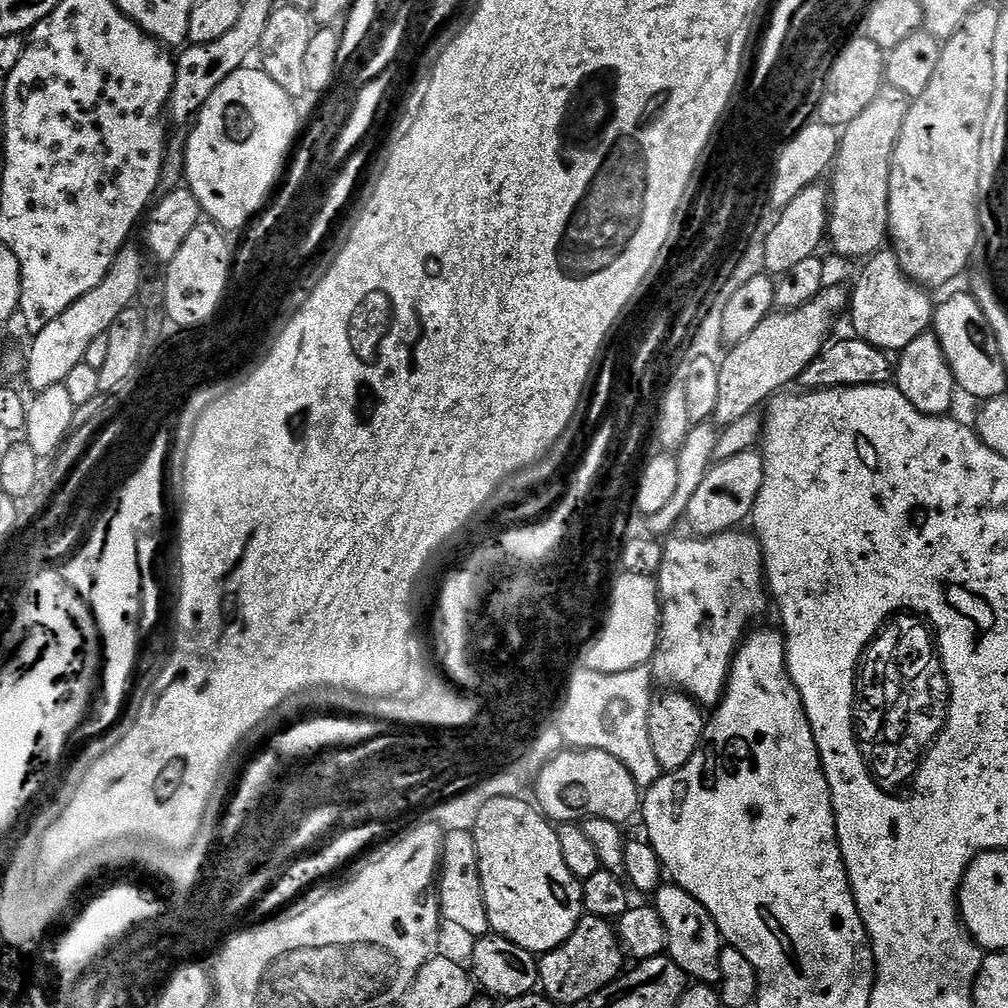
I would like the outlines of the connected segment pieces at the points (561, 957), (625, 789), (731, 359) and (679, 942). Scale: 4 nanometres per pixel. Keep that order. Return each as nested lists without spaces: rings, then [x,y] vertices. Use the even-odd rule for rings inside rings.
[[[585,914],[581,916],[578,926],[574,926],[574,934],[570,934],[562,946],[539,957],[539,987],[553,1005],[570,1006],[618,979],[626,968],[624,960],[626,953],[621,947],[617,929],[609,921]]]
[[[593,748],[561,750],[536,773],[536,800],[539,811],[552,822],[583,822],[590,818],[606,818],[624,826],[642,808],[642,789],[610,754]]]
[[[827,285],[820,294],[816,295],[806,306],[800,307],[796,311],[781,312],[775,311],[769,313],[766,319],[758,324],[750,332],[746,339],[733,345],[729,350],[728,356],[719,363],[718,376],[718,404],[715,407],[713,421],[719,426],[732,425],[739,418],[755,411],[758,405],[761,406],[769,401],[773,395],[783,391],[784,386],[790,382],[795,383],[802,373],[809,368],[810,362],[814,360],[827,345],[831,337],[830,330],[836,318],[836,314],[849,307],[850,294],[846,288],[840,286]]]
[[[665,882],[656,892],[654,907],[658,918],[662,920],[662,926],[665,927],[668,939],[667,955],[682,969],[685,977],[692,982],[719,985],[722,937],[706,906],[702,906],[698,898],[694,898],[677,884]]]

